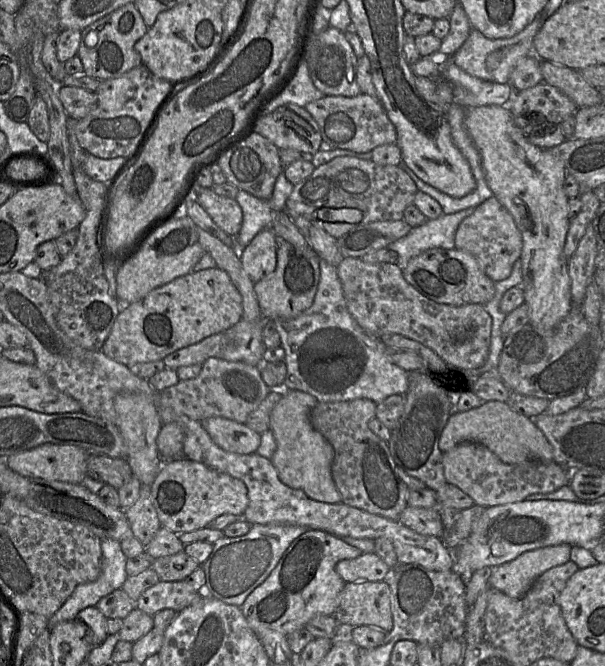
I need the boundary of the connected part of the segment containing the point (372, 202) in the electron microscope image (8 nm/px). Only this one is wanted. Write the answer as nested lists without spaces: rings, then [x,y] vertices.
[[[339,156],[315,168],[312,174],[294,186],[286,201],[284,211],[293,217],[304,216],[309,220],[318,220],[317,211],[322,207],[357,208],[363,212],[360,224],[374,221],[403,220],[405,208],[413,204],[418,188],[410,176],[397,165],[379,165],[371,159],[359,159],[352,156]]]

